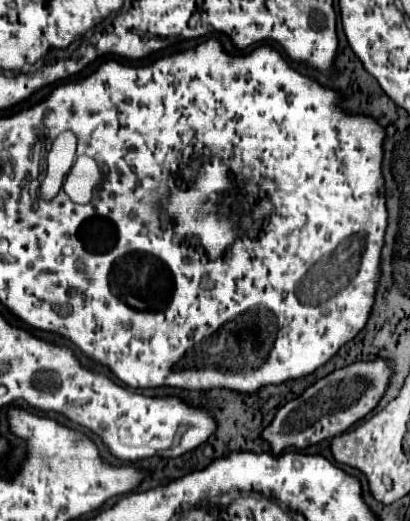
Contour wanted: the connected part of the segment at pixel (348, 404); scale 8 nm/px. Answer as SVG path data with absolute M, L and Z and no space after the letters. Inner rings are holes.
M379 359L373 363L353 363L349 367L329 373L327 377L319 379L313 387L309 387L301 397L285 403L277 411L269 427L263 429L261 439L269 443L273 455L281 455L281 451L289 447L305 449L309 445L345 433L351 425L361 421L379 403L391 377L389 367L389 361Z

